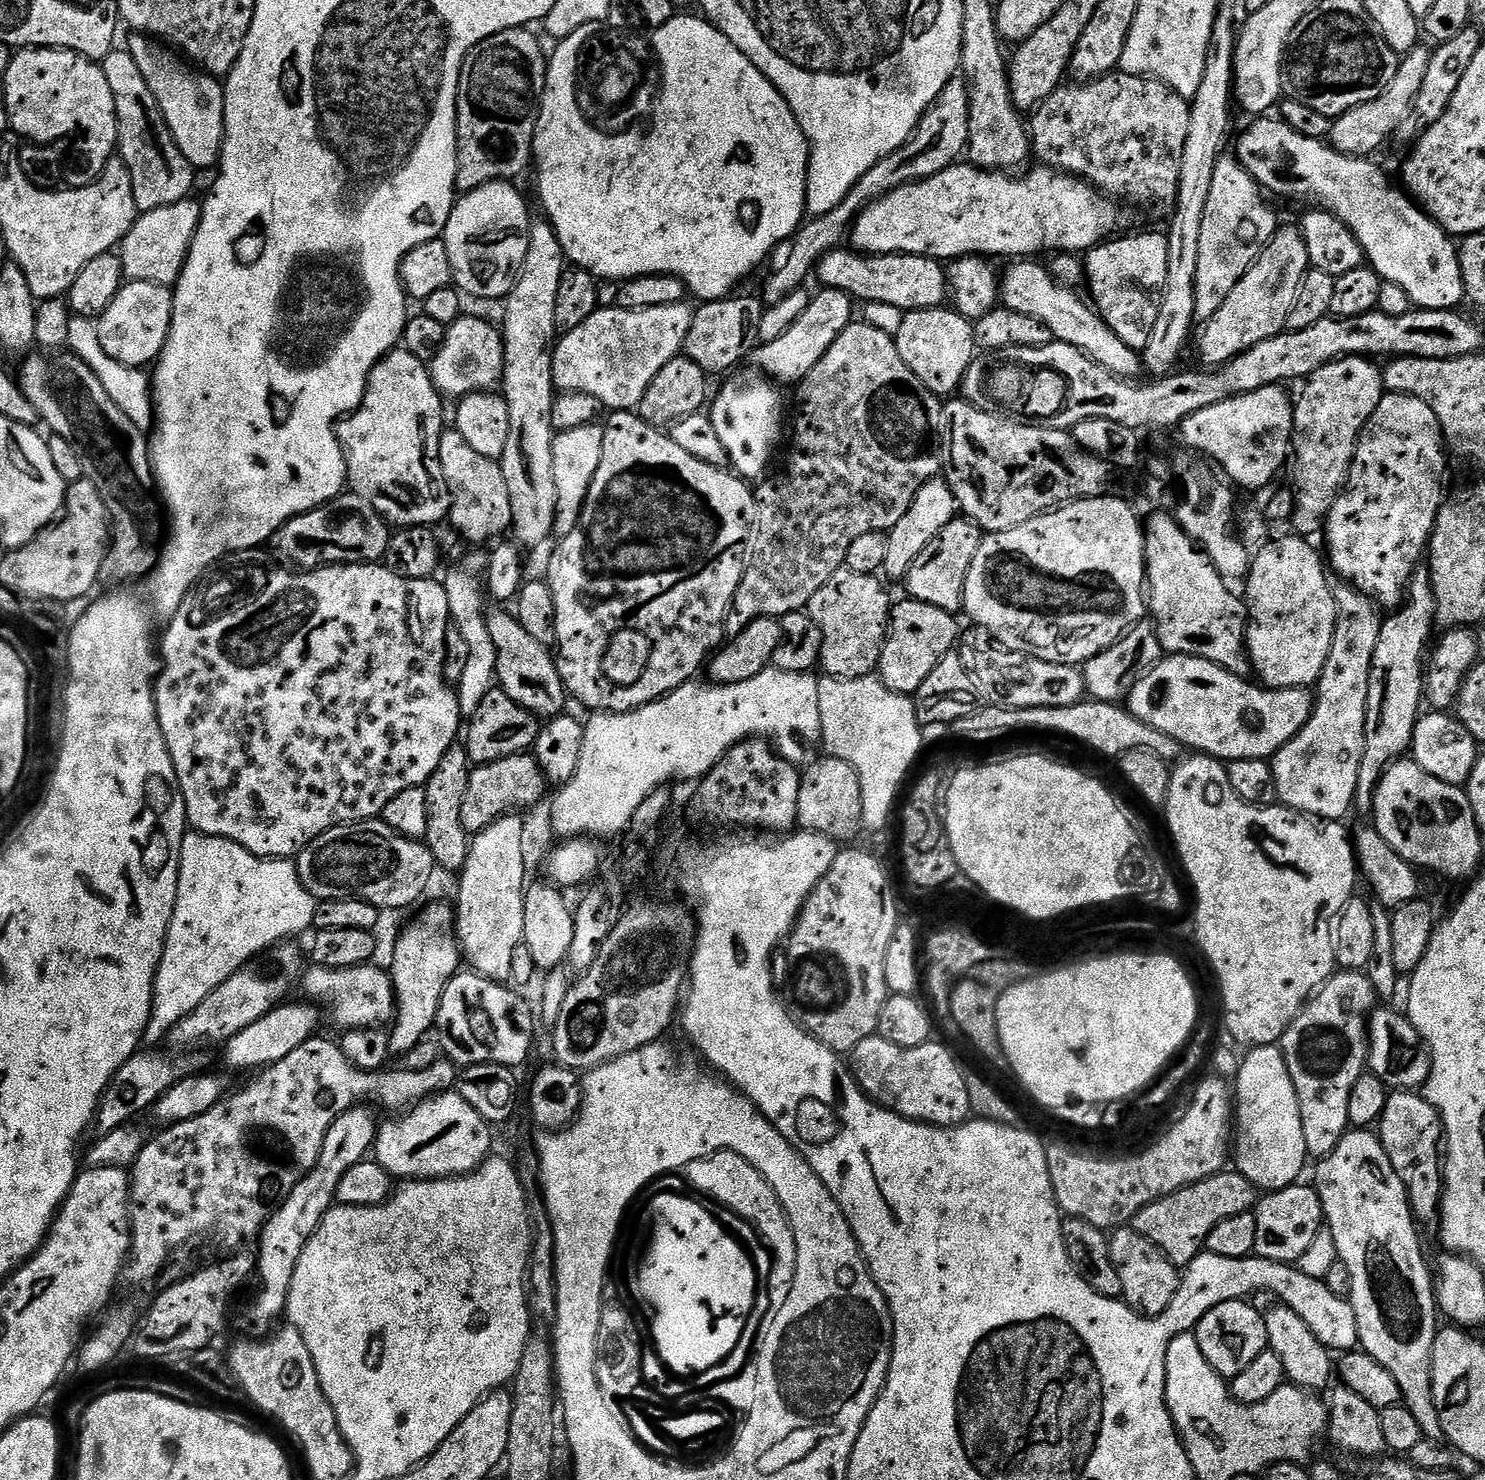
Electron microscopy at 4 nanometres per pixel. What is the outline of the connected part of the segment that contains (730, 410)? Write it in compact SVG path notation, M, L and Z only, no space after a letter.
M755 375L740 376L737 380L730 381L717 394L716 401L714 396L710 409L714 434L718 434L718 442L728 455L728 464L734 469L735 475L748 482L759 481L769 471L768 463L776 452L780 431L786 428L784 408L776 393L777 385L769 382L763 375Z

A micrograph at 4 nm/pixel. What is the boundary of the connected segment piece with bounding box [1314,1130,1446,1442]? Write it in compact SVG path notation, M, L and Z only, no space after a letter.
M1348 1130L1334 1147L1329 1156L1321 1159L1315 1166L1314 1187L1322 1202L1326 1231L1334 1238L1334 1246L1339 1263L1344 1263L1348 1271L1348 1284L1352 1287L1350 1312L1356 1315L1356 1332L1360 1335L1359 1347L1367 1352L1374 1362L1386 1366L1398 1382L1398 1390L1403 1407L1414 1414L1420 1427L1420 1435L1425 1440L1443 1441L1446 1424L1442 1412L1436 1409L1436 1396L1432 1393L1432 1351L1436 1348L1436 1290L1434 1272L1424 1261L1420 1249L1420 1236L1416 1233L1418 1221L1412 1214L1408 1202L1408 1191L1398 1178L1379 1135L1372 1130Z

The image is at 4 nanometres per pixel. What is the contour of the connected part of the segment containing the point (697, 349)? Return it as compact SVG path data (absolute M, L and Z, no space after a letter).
M733 294L722 300L709 300L699 305L692 313L690 330L684 339L683 355L690 357L702 370L712 378L715 378L719 372L728 372L740 359L747 357L749 353L757 347L758 344L758 322L762 322L762 314L765 305L759 299L752 296L739 296Z

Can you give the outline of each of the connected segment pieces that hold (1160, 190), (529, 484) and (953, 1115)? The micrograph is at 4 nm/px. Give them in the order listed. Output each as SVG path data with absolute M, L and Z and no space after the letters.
M1117 70L1097 80L1065 83L1041 102L1030 116L1030 148L1041 165L1086 180L1105 197L1117 201L1133 200L1136 204L1172 206L1178 194L1182 150L1186 150L1191 109L1185 97L1161 80L1131 76Z
M547 219L533 223L528 230L528 249L526 258L522 258L520 273L512 284L512 291L506 297L504 308L504 378L502 395L510 410L510 434L506 437L506 450L498 461L502 478L506 482L512 511L511 535L521 549L536 548L549 535L553 535L556 526L556 491L554 490L554 456L552 444L558 435L552 427L552 406L556 401L558 389L552 377L552 354L558 343L558 329L554 310L558 307L558 286L562 274L566 271L566 257L558 242L558 234Z
M879 1034L858 1042L858 1046L850 1053L850 1071L856 1079L856 1085L864 1091L864 1095L883 1108L897 1112L908 1120L920 1120L924 1124L937 1126L955 1126L969 1119L972 1107L970 1106L970 1090L966 1090L964 1081L965 1069L956 1065L952 1052L943 1048L937 1042L929 1042L922 1046L907 1048L894 1046L894 1042L886 1042Z

